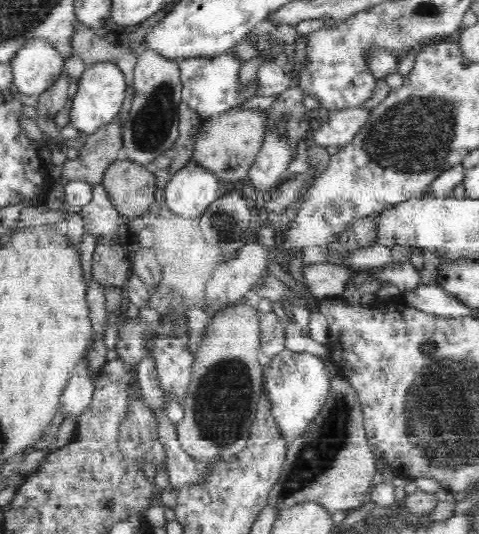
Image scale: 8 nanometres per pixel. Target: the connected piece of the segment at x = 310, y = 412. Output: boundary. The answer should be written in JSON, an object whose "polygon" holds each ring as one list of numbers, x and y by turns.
{"polygon":[[288,349,281,350,271,358,264,358,262,366,262,397,267,401,271,417,279,429,279,436,291,442,307,430,324,406,330,374,325,363,315,354]]}

